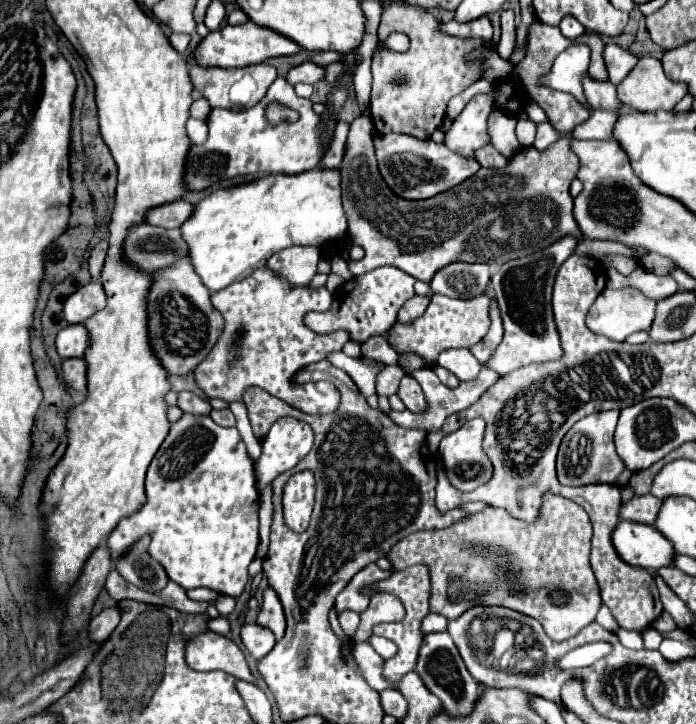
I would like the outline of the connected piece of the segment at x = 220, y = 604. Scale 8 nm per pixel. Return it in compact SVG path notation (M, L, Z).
M219 594L219 598L217 598L215 606L217 606L217 610L219 610L219 614L221 614L221 616L229 616L229 614L235 610L235 598Z

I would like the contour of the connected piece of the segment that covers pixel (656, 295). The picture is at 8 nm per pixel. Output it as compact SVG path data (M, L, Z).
M637 266L631 276L621 276L619 272L609 270L607 288L625 288L625 286L635 286L653 300L663 300L679 290L679 284L671 276L657 276L653 272L643 270L641 266Z

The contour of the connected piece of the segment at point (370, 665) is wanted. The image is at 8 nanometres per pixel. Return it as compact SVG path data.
M355 644L353 648L355 664L359 664L359 672L377 692L389 688L391 684L383 678L383 658L369 644Z

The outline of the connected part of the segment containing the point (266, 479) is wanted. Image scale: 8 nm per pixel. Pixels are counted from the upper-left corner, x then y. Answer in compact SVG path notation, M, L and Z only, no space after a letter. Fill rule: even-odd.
M279 418L263 438L263 454L257 460L257 482L263 490L285 470L291 470L313 446L313 430L307 422Z

